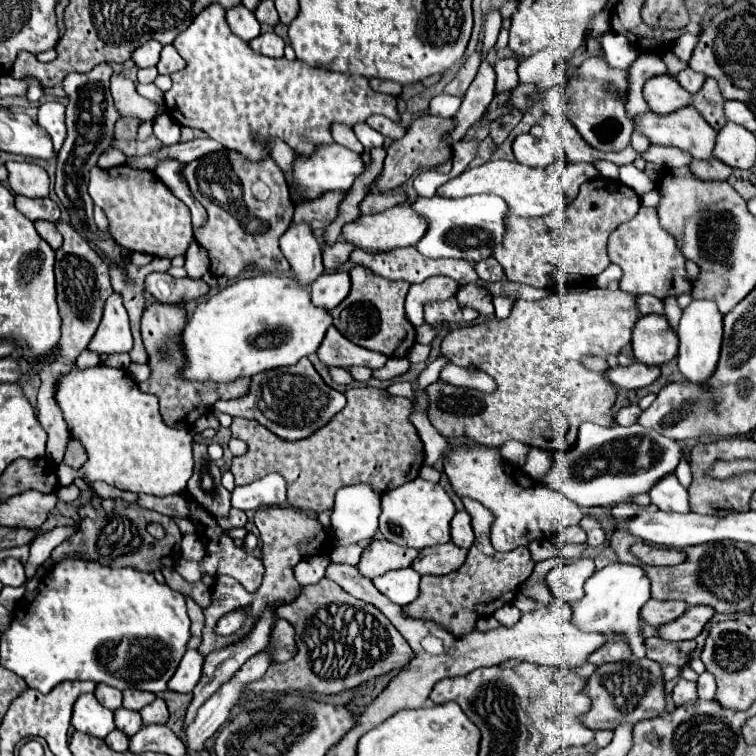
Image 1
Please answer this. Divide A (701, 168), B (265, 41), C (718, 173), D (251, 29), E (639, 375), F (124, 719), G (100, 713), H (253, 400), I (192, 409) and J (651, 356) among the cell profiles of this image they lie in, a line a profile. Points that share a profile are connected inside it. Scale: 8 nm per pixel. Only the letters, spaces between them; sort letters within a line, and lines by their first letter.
A C
B
D
E
F
G
H
I
J

